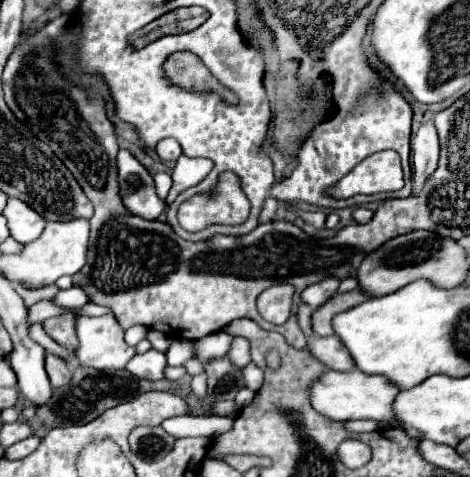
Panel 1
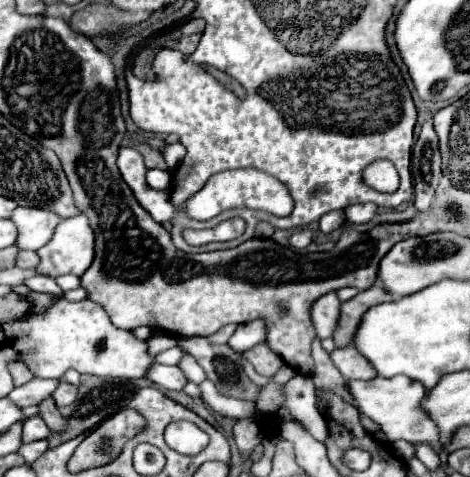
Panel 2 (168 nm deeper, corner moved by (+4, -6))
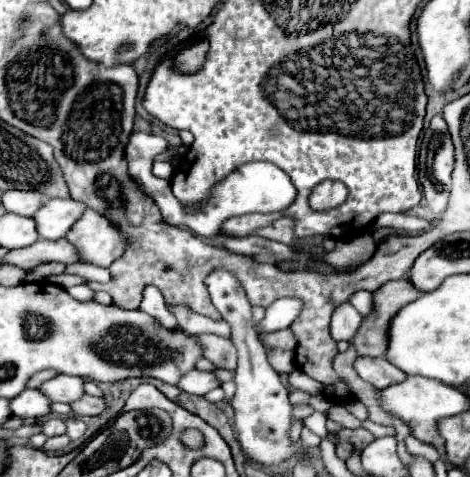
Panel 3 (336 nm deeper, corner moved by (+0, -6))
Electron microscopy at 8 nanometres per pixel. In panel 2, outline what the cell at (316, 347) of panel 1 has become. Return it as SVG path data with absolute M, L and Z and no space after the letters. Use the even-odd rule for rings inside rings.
M354 346L334 348L330 352L330 360L346 380L370 380L376 376L374 368L366 360L362 360L362 356L358 354L358 350L354 350Z

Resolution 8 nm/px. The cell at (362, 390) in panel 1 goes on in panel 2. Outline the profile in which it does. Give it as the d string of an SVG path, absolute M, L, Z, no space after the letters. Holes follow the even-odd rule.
M394 376L394 378L374 378L374 380L350 380L348 382L348 392L356 402L356 408L374 420L386 434L390 442L396 440L406 440L406 442L428 442L436 452L440 452L440 442L438 442L438 428L434 422L422 412L420 400L426 396L426 388L410 380L406 376Z

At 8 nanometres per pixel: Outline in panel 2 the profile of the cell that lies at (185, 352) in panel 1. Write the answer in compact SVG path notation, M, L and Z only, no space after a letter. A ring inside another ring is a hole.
M184 352L182 360L178 362L178 368L182 368L182 372L186 374L186 378L192 380L192 382L196 382L196 384L200 384L202 380L206 380L204 370L198 366L198 362L194 360L194 356L188 356L188 352Z

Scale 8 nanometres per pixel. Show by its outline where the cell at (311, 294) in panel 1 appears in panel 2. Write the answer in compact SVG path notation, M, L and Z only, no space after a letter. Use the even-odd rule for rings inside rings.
M328 292L326 296L314 300L314 306L310 306L310 318L314 320L318 338L324 340L332 336L338 322L338 312L340 312L340 300L336 292Z

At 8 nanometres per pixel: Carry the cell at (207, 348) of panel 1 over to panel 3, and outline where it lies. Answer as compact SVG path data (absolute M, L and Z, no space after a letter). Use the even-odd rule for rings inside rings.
M280 298L272 306L266 308L266 318L258 324L258 330L262 334L276 332L282 328L288 328L302 312L302 300L298 298Z

